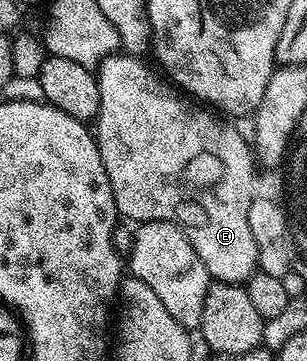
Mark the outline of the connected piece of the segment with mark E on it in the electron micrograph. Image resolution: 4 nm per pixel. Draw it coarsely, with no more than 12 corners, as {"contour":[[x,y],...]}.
{"contour":[[126,52],[97,67],[116,211],[256,273],[252,147]]}

